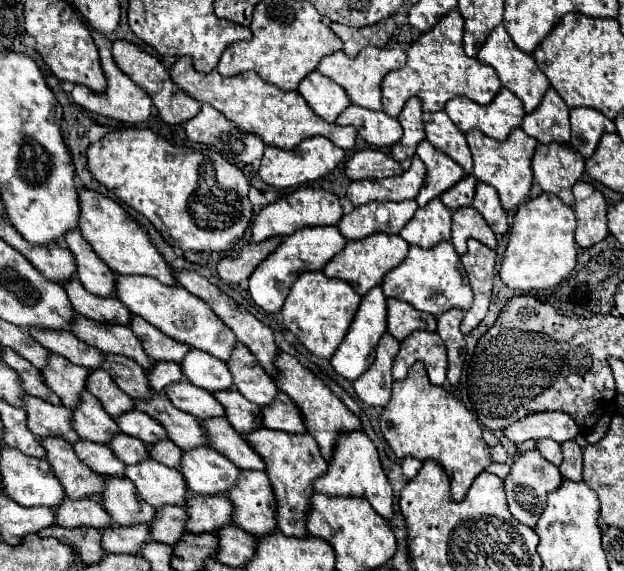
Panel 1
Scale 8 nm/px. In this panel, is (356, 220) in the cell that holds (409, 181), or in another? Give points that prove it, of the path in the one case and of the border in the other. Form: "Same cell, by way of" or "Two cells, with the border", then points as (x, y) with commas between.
Two cells, with the border (354, 207), (358, 207), (375, 201), (402, 202), (402, 200), (415, 199)

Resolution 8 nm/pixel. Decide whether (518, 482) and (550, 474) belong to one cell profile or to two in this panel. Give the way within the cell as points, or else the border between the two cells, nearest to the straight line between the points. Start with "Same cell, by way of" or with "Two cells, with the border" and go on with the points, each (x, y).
Same cell, by way of (534, 480)

